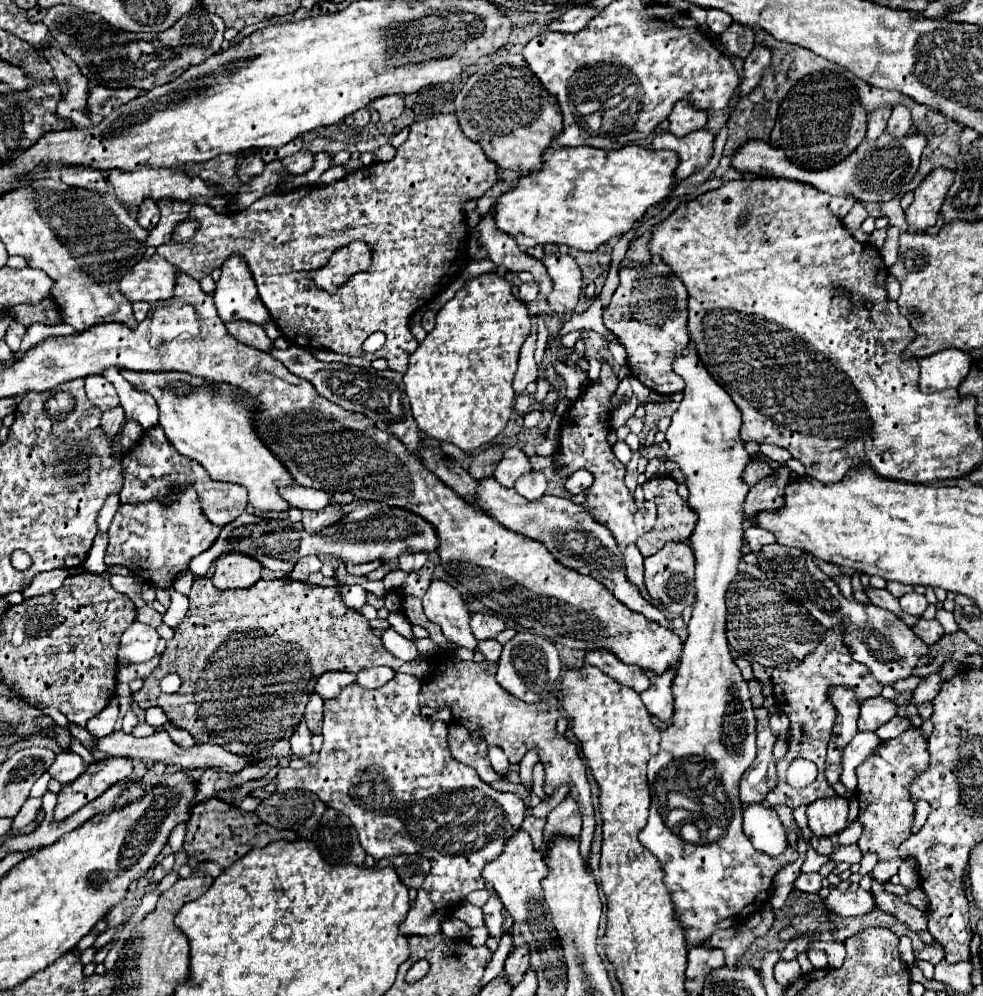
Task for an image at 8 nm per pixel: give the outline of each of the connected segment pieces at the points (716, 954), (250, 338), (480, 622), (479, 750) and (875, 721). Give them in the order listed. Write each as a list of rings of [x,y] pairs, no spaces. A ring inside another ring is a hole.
[[[693,947],[687,953],[687,979],[697,979],[697,977],[707,977],[711,971],[725,967],[725,955],[721,949],[715,947]]]
[[[229,321],[227,329],[237,341],[241,341],[245,345],[253,345],[255,349],[267,352],[273,347],[271,345],[273,341],[267,337],[267,333],[261,325],[255,325],[249,321]]]
[[[483,613],[471,615],[471,631],[479,641],[481,639],[495,639],[497,633],[501,633],[503,629],[505,629],[505,623],[495,615],[483,615]]]
[[[451,723],[449,725],[449,749],[457,761],[473,767],[485,783],[495,785],[499,781],[505,781],[487,761],[487,741],[477,731],[469,731],[463,725]]]
[[[873,697],[861,703],[861,717],[859,717],[859,731],[877,731],[885,725],[891,717],[895,717],[899,705],[885,697]]]

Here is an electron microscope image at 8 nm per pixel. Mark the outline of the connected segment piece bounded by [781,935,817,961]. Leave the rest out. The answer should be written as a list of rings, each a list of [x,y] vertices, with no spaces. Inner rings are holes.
[[[813,935],[813,937],[805,937],[805,939],[793,939],[793,941],[791,941],[789,945],[785,945],[785,949],[781,951],[781,959],[783,959],[783,961],[795,959],[801,951],[805,951],[807,943],[811,943],[811,941],[817,941],[817,937]]]

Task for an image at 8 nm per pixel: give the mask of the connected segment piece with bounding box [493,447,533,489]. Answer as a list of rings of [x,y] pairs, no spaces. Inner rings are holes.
[[[511,447],[511,449],[507,449],[507,451],[503,453],[503,459],[499,461],[499,465],[497,465],[493,477],[497,479],[497,483],[499,483],[501,487],[511,489],[521,475],[527,475],[527,473],[531,473],[531,471],[533,471],[533,467],[531,467],[527,455],[525,455],[521,449]]]

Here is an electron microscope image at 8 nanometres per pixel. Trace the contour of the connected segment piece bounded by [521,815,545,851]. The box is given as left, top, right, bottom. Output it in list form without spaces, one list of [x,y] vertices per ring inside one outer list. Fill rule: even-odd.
[[[525,817],[525,821],[523,821],[523,825],[521,825],[521,829],[525,831],[525,833],[529,833],[531,835],[531,839],[533,839],[533,845],[535,845],[535,849],[539,851],[541,849],[541,835],[543,835],[543,827],[545,827],[545,819],[535,819],[535,817]]]

